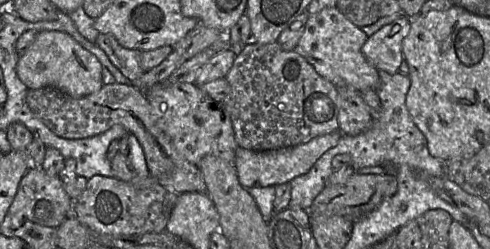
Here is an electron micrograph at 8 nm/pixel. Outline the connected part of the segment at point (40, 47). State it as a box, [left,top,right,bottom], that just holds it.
[16,30,103,98]

